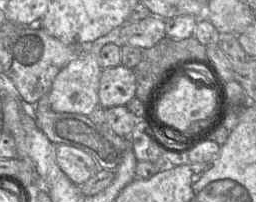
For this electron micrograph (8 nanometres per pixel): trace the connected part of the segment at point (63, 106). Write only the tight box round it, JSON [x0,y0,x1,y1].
[48,51,103,116]

